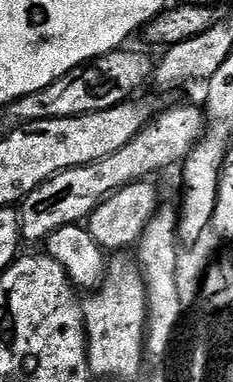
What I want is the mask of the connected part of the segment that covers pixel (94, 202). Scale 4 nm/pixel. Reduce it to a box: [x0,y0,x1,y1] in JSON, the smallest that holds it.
[19,104,206,242]

